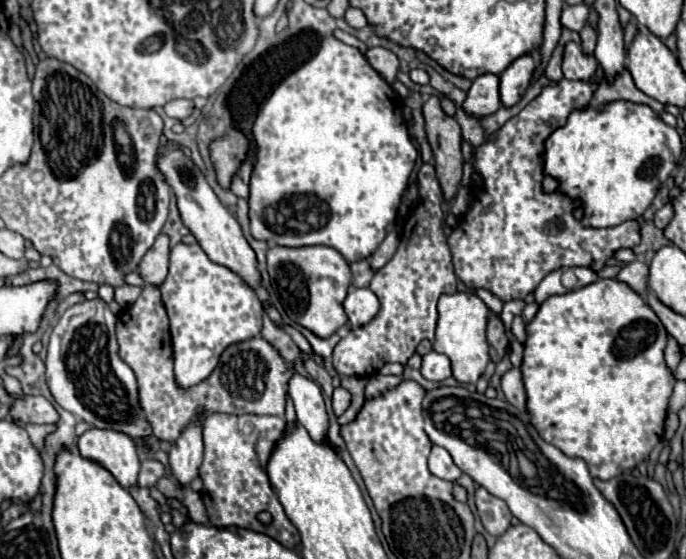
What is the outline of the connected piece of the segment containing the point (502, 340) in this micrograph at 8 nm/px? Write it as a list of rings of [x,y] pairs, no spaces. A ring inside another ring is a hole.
[[[497,313],[489,315],[489,321],[487,321],[487,341],[489,341],[489,355],[491,355],[491,359],[495,363],[501,361],[509,341],[505,337],[505,329],[503,329],[503,323],[501,323]]]

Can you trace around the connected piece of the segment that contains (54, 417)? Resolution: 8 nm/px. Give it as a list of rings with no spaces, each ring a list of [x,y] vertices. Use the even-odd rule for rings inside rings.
[[[23,397],[13,401],[11,407],[11,419],[19,423],[45,423],[55,425],[59,421],[59,413],[45,397]]]

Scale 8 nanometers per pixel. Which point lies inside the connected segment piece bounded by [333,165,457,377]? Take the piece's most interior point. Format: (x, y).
(408, 287)

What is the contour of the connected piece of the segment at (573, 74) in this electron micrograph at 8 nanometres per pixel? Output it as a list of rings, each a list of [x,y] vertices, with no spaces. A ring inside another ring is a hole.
[[[567,43],[565,45],[565,59],[563,59],[563,75],[565,79],[579,79],[587,81],[597,71],[597,59],[593,55],[583,53],[583,47],[579,43]]]

